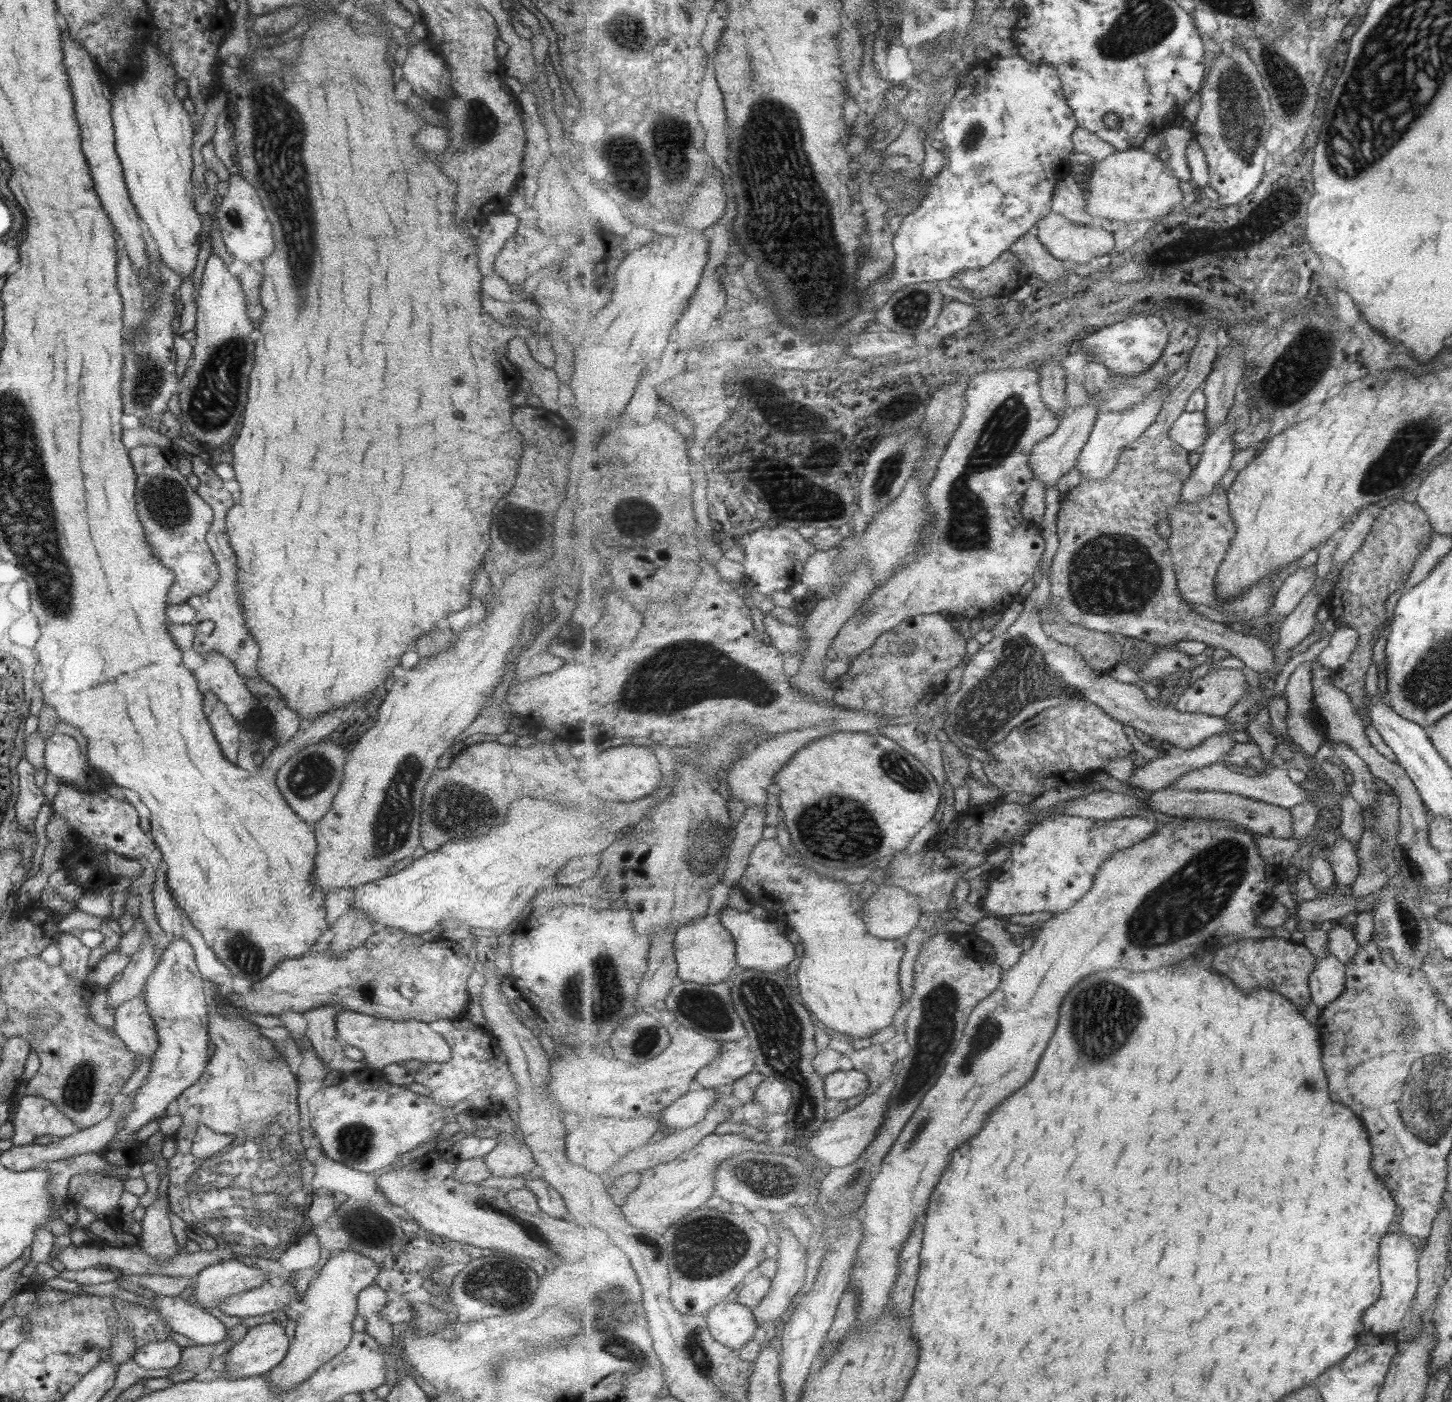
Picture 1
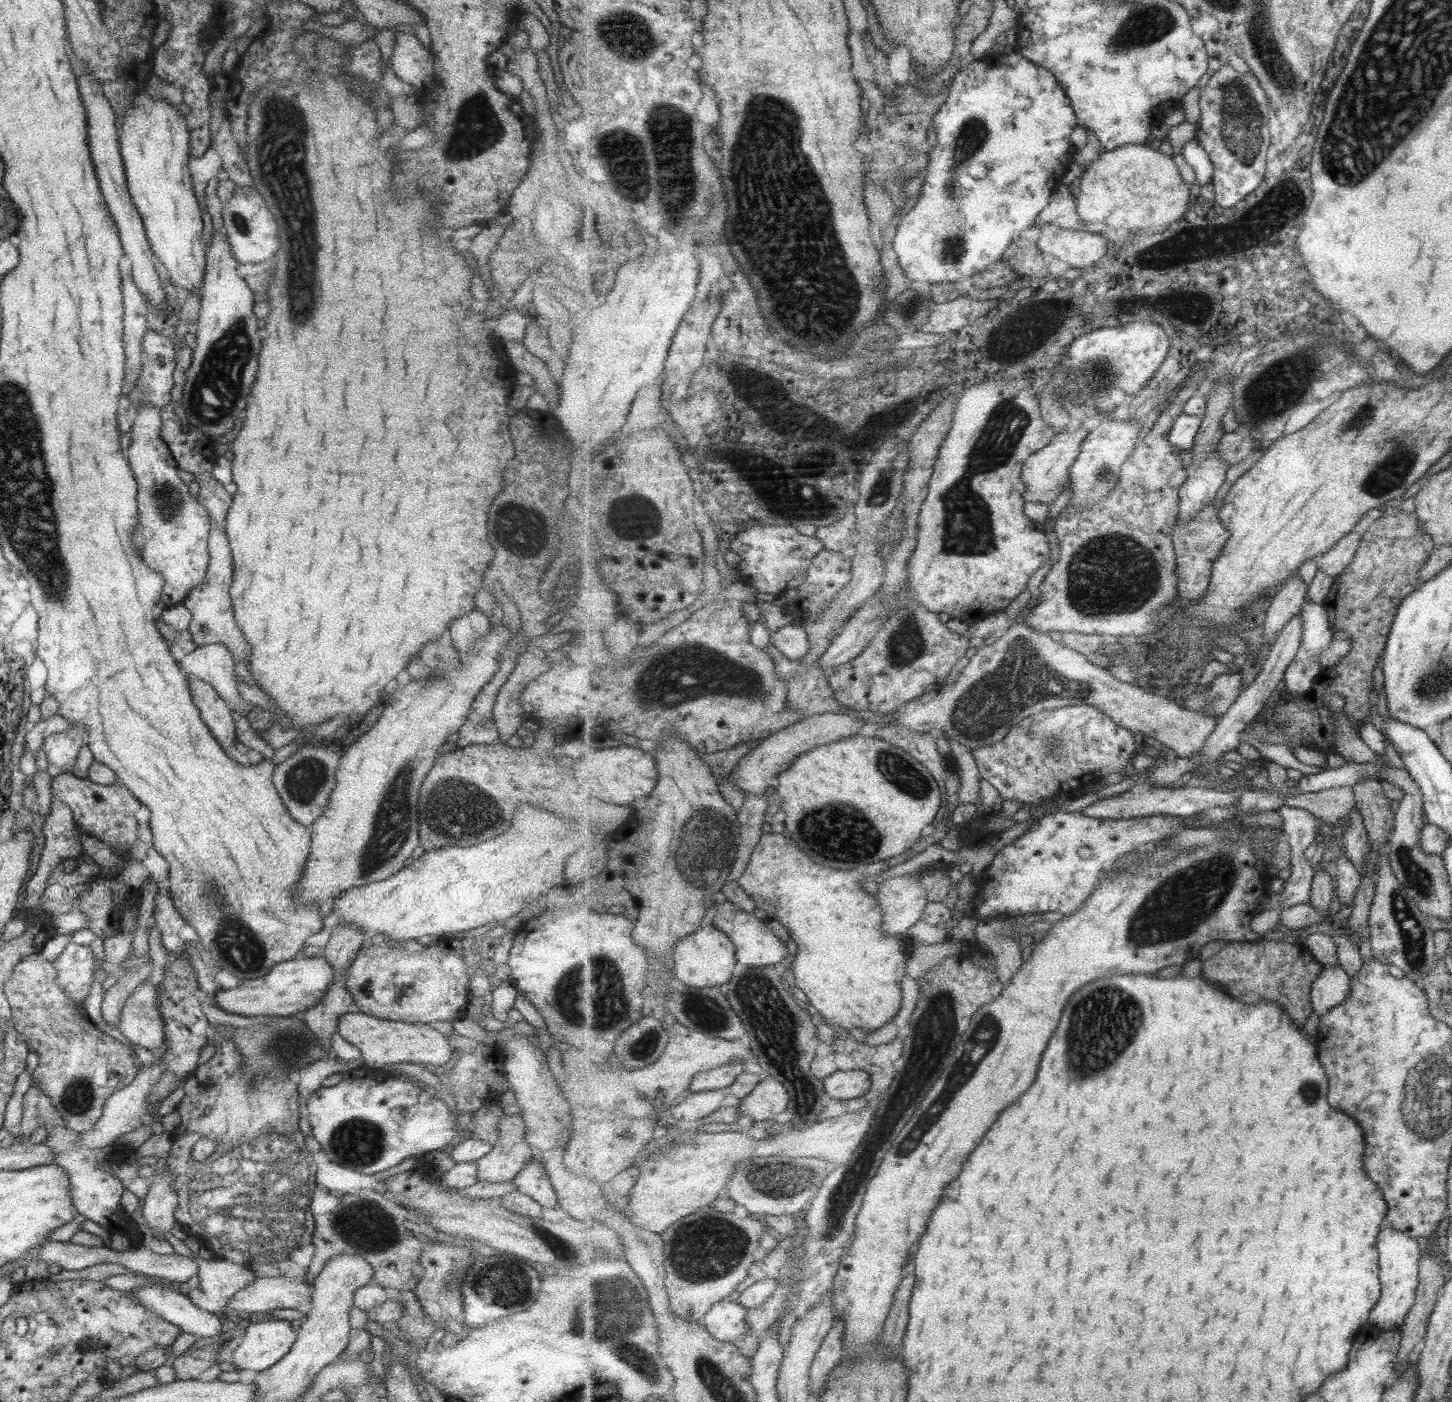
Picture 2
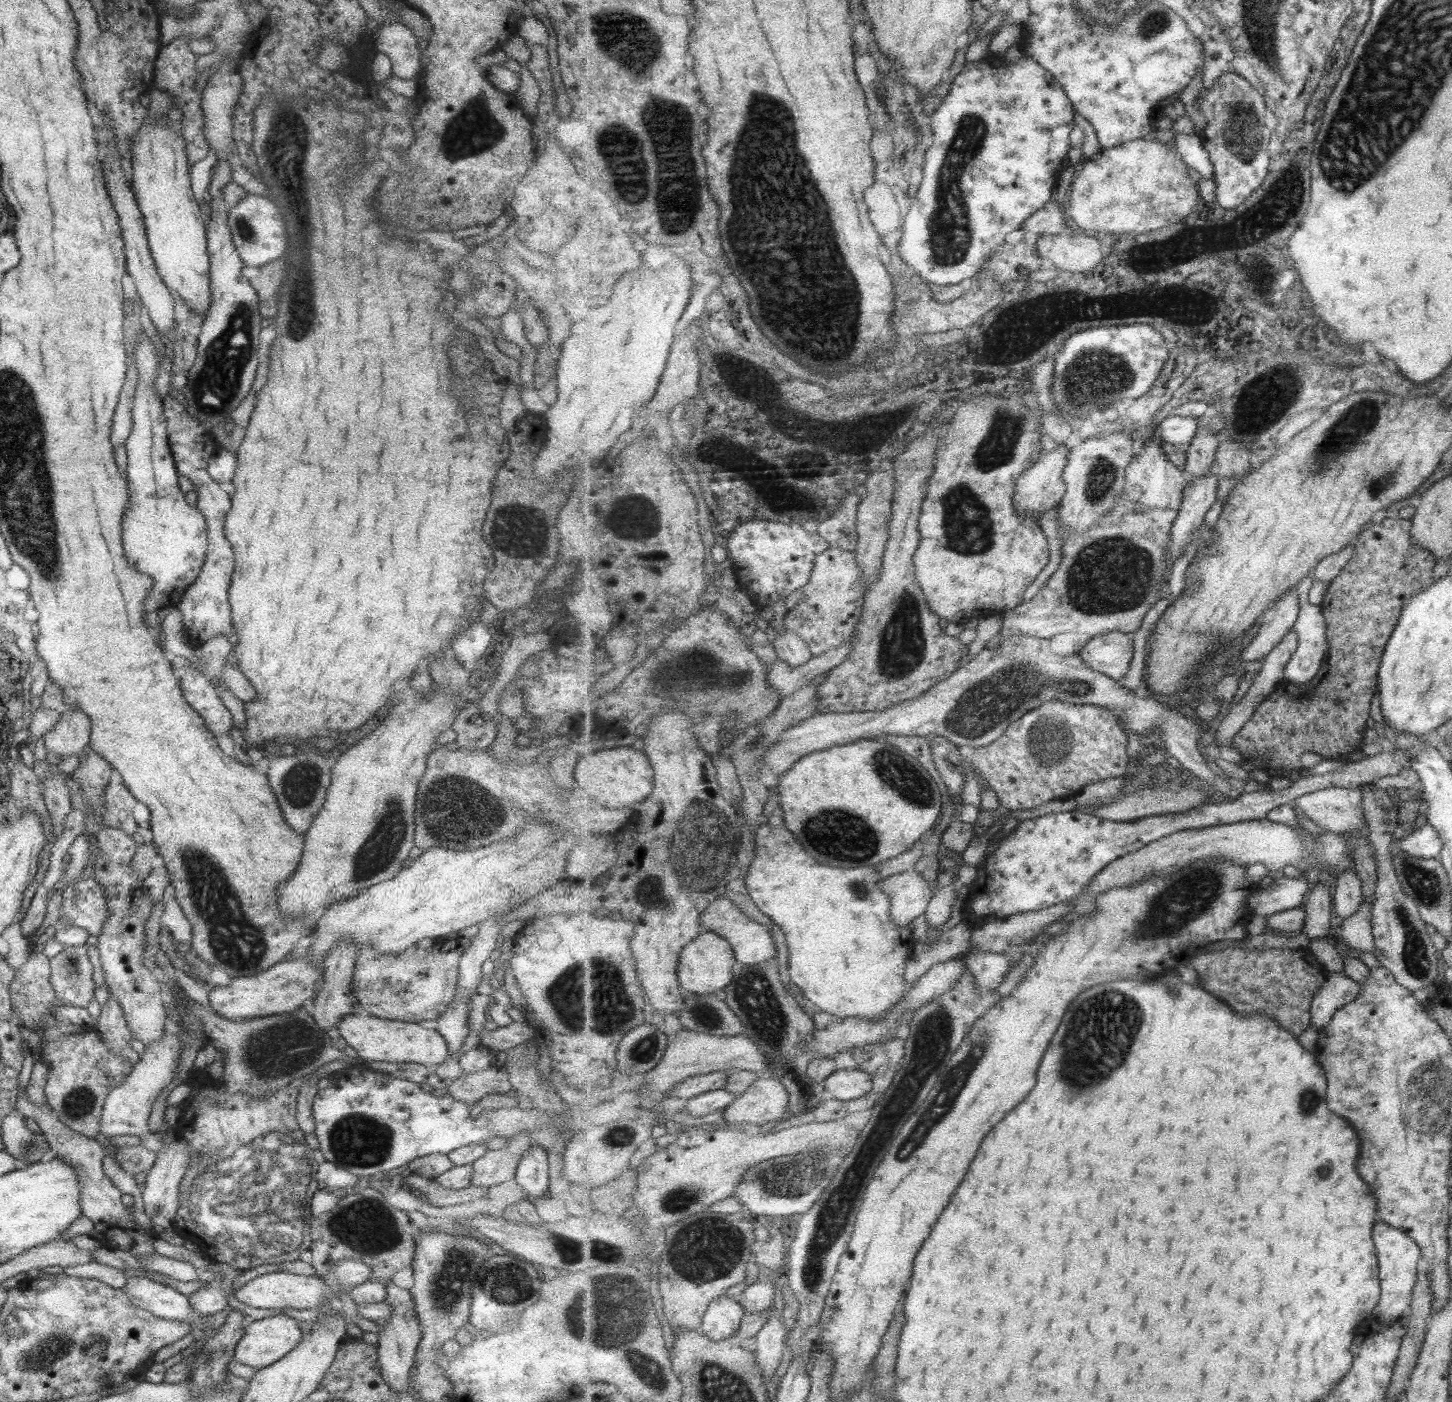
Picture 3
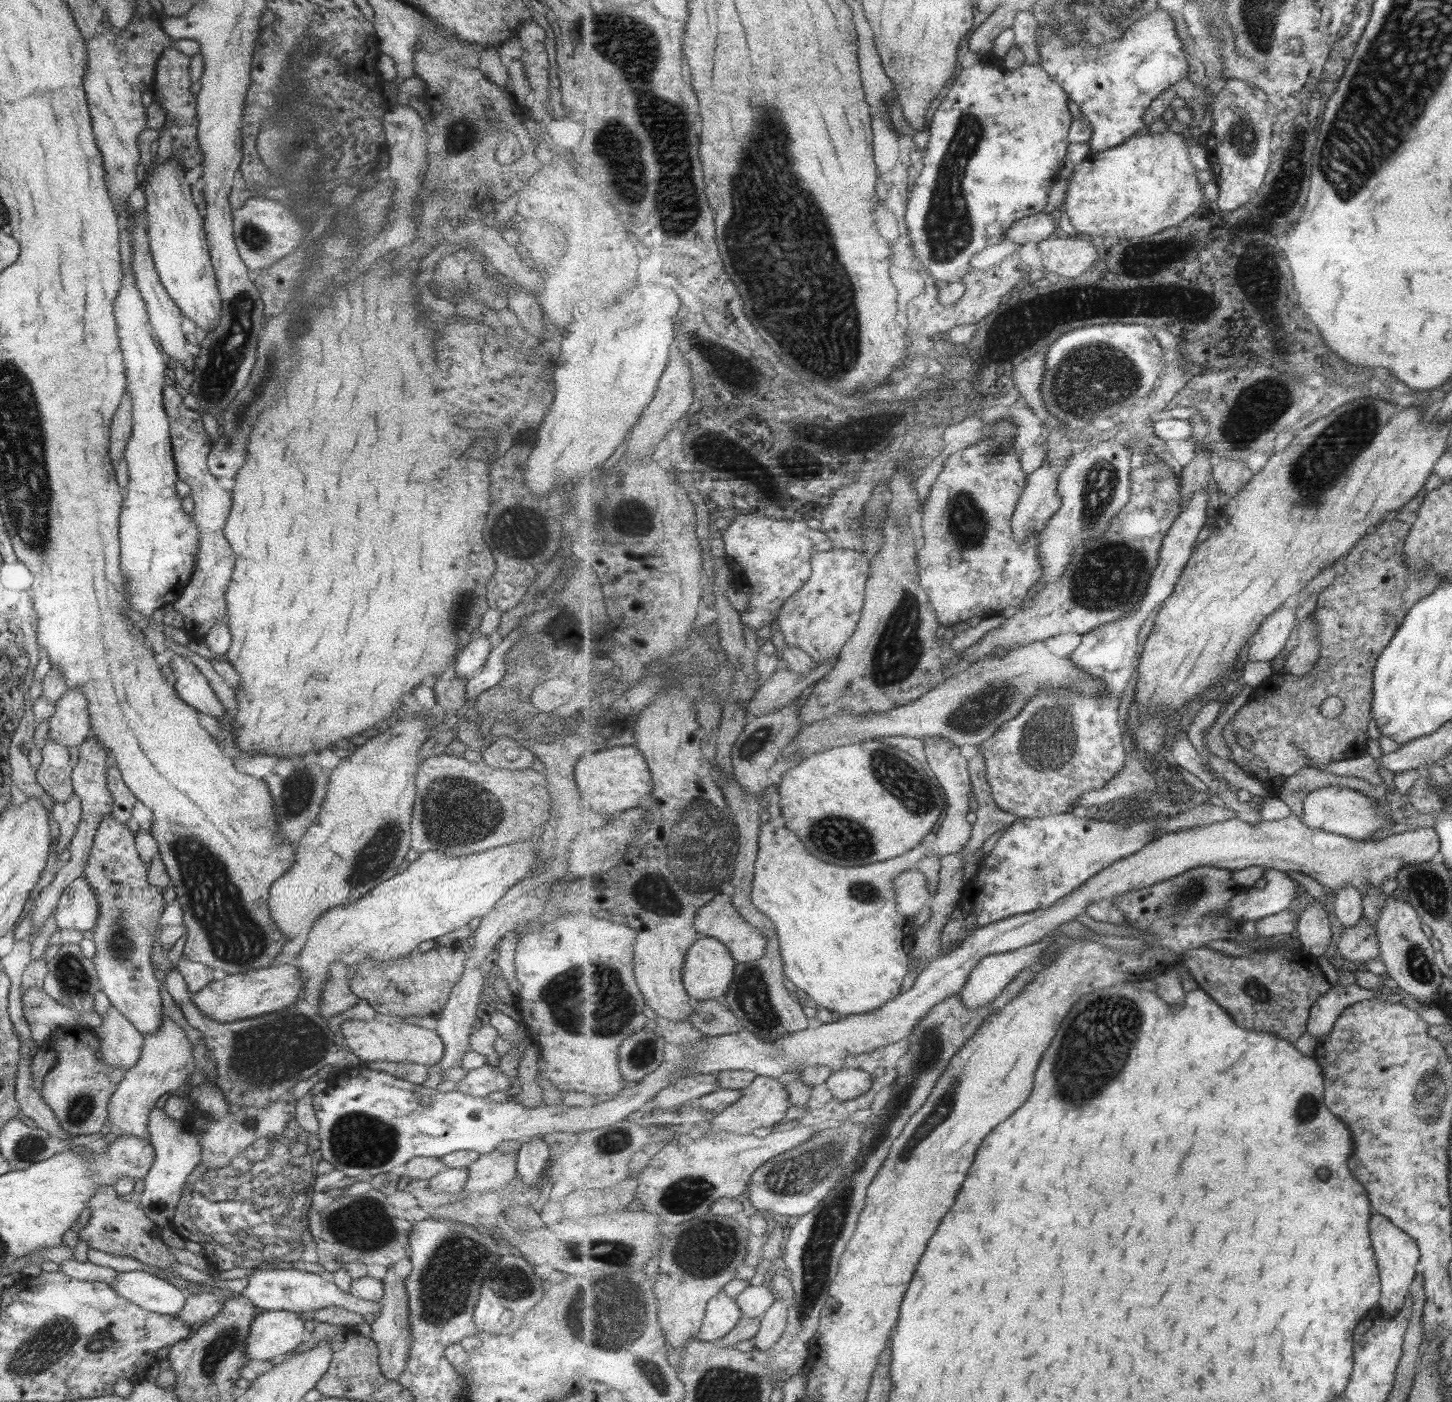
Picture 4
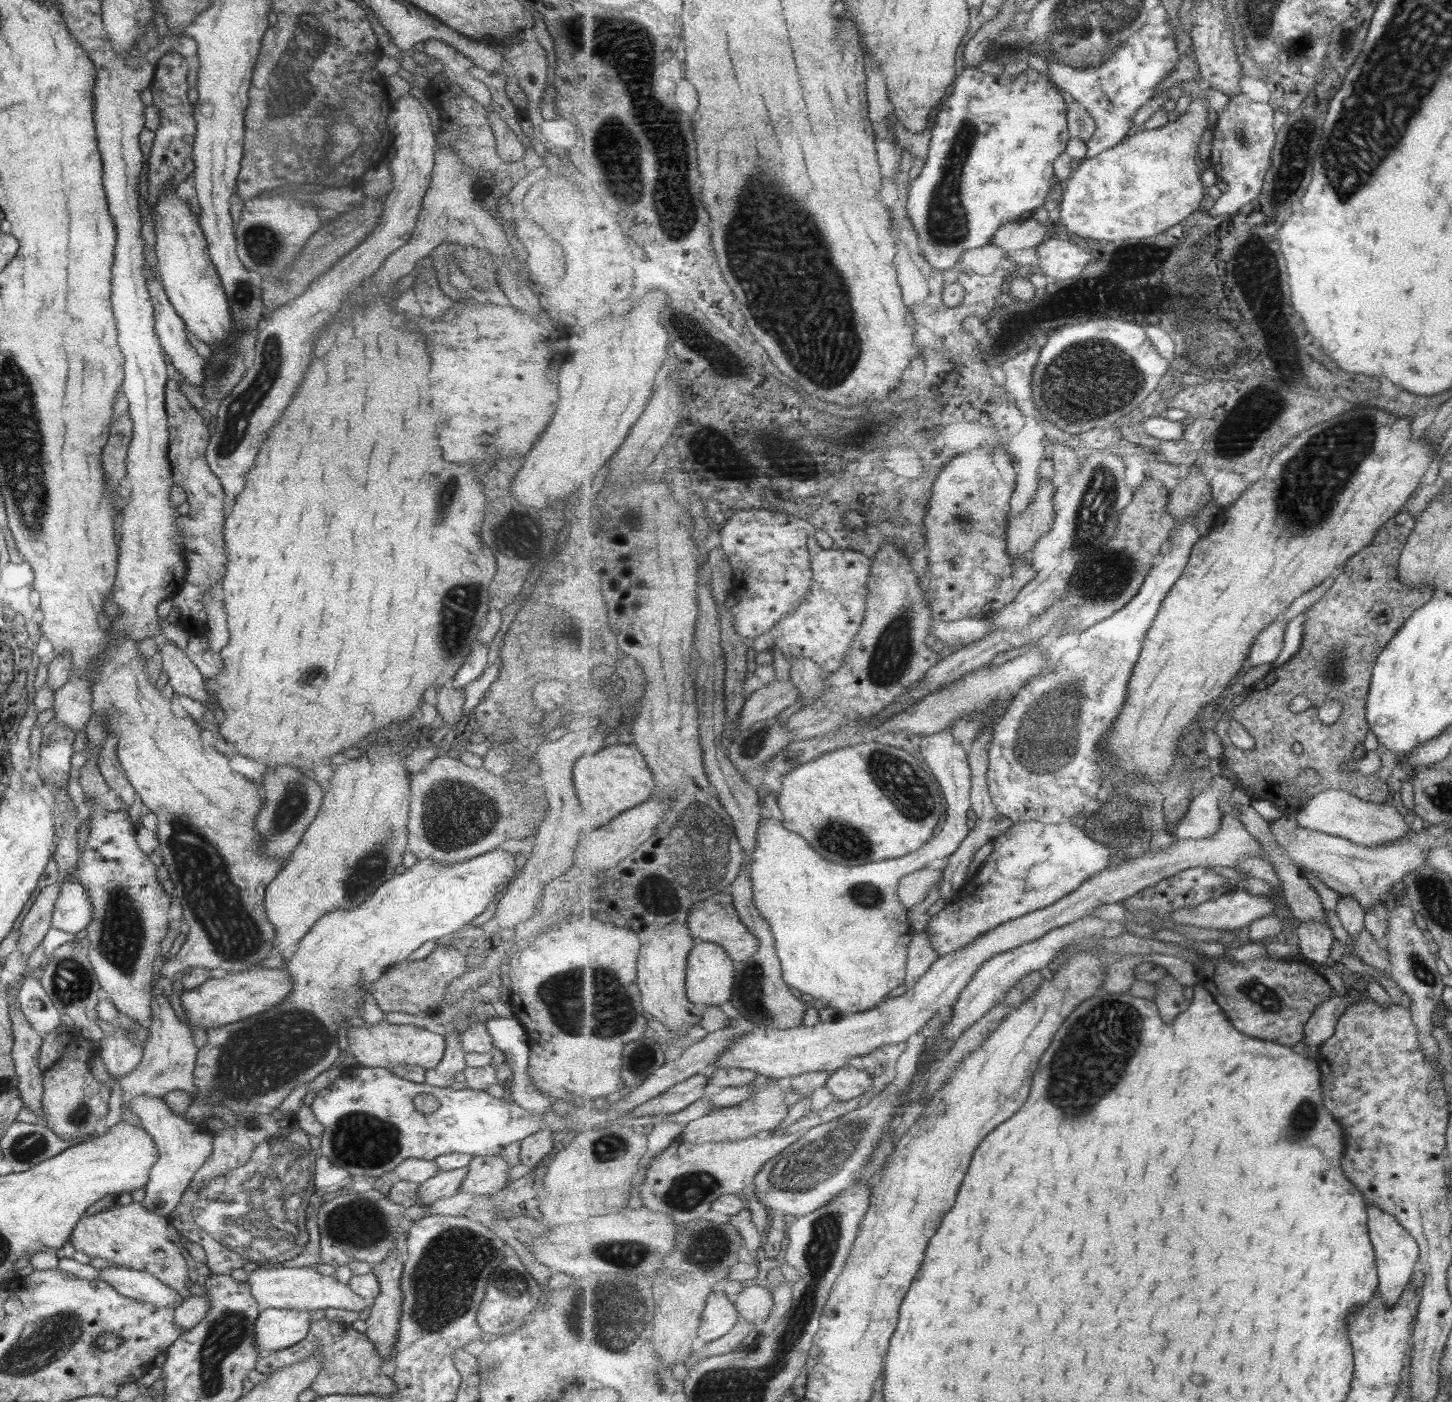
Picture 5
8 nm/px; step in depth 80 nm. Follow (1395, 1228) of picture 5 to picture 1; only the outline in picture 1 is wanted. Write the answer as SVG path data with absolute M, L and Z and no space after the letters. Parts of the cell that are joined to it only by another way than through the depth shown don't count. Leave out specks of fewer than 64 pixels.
M1389 1233L1379 1239L1378 1244L1378 1279L1381 1282L1381 1294L1373 1303L1371 1308L1365 1313L1364 1323L1367 1329L1373 1331L1377 1335L1383 1335L1390 1332L1400 1334L1403 1328L1403 1314L1407 1310L1407 1306L1411 1304L1409 1300L1413 1300L1415 1286L1417 1286L1417 1276L1415 1276L1415 1264L1418 1263L1415 1258L1414 1246L1411 1246L1403 1235Z

